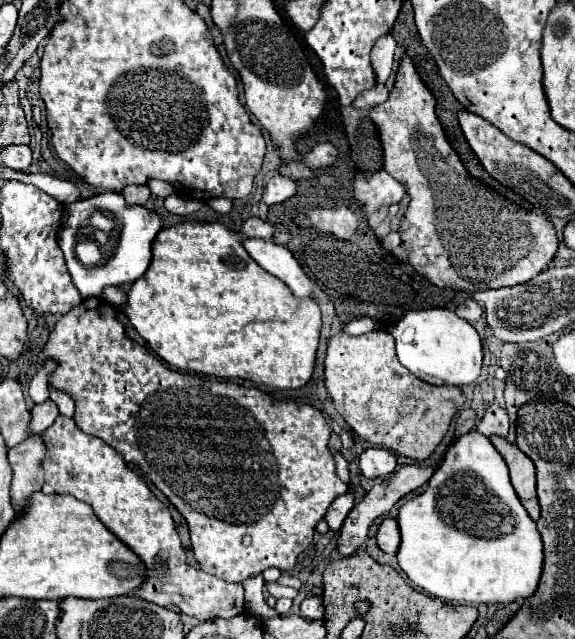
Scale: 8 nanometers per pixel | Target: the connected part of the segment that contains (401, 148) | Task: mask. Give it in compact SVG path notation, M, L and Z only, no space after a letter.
M403 57L399 65L395 93L397 101L385 101L377 105L369 117L377 125L377 131L381 135L385 151L383 169L391 173L411 197L407 213L399 223L399 233L409 249L409 263L413 265L413 269L437 287L449 287L463 293L521 285L545 271L559 247L555 227L541 211L527 211L511 203L467 173L459 155L449 145L445 131L435 115L435 97L419 79L409 57Z

